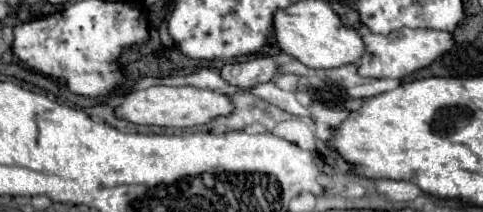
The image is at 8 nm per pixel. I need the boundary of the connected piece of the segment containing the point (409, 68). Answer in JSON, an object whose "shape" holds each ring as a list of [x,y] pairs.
{"shape":[[[401,28],[387,36],[365,34],[363,42],[367,46],[367,52],[359,62],[359,74],[365,78],[403,78],[407,74],[413,74],[415,70],[429,66],[431,62],[435,62],[439,56],[443,56],[455,46],[451,32],[441,32],[431,28],[415,28],[415,30]]]}

